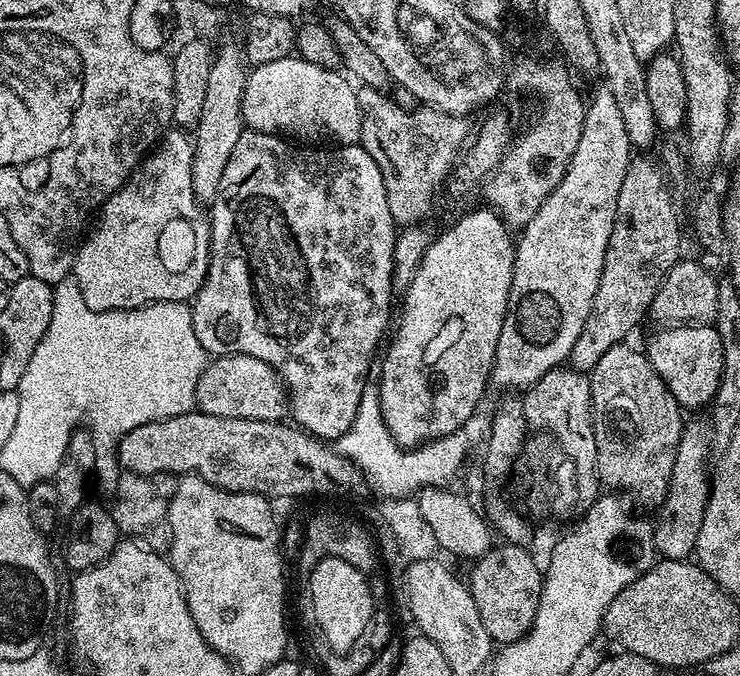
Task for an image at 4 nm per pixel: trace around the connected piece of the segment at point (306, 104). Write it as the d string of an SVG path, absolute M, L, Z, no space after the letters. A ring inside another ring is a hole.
M295 55L255 65L248 73L248 81L242 94L240 113L244 115L245 125L253 132L265 132L271 136L281 135L285 138L295 138L300 142L323 142L328 146L360 144L360 107L356 97L357 89L351 88L339 76L340 74L331 68L314 66Z

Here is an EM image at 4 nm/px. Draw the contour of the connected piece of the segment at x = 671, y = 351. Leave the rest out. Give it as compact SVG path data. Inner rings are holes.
M677 324L660 329L649 338L646 355L670 394L684 410L711 405L718 378L722 378L722 338L718 338L718 330L706 324Z

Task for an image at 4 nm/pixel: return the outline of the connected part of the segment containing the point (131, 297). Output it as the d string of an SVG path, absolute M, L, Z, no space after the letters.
M172 130L159 141L158 147L144 157L131 180L99 209L90 231L76 249L74 275L82 290L86 306L95 312L124 312L127 308L141 308L158 300L191 301L208 273L210 254L210 220L204 216L190 186L192 140L184 130Z

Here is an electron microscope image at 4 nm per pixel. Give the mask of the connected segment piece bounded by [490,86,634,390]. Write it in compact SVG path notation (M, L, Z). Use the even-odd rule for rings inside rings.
M605 86L593 94L584 110L582 138L578 138L578 150L574 150L570 166L562 182L546 198L546 202L530 218L530 222L519 233L514 247L514 270L508 295L508 309L502 318L502 334L498 334L498 346L492 363L490 380L502 390L526 390L542 374L551 368L559 368L568 359L574 342L582 332L582 326L592 313L594 294L602 278L602 266L606 258L606 246L616 217L618 190L622 190L622 178L626 178L628 162L634 147L626 134L626 124L614 95Z

